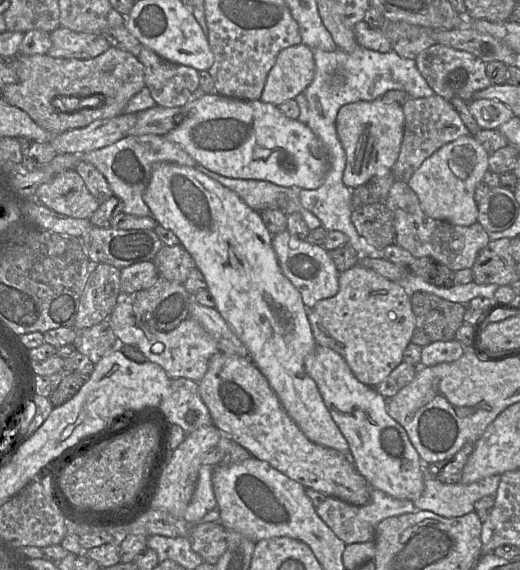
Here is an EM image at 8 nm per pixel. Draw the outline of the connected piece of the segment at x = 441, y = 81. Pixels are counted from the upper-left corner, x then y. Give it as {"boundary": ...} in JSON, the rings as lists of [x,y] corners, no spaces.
{"boundary":[[[435,43],[415,58],[416,66],[436,95],[449,101],[454,97],[470,101],[473,95],[492,83],[486,75],[486,63],[479,57],[442,44]]]}

